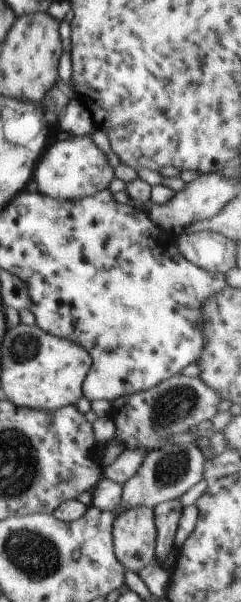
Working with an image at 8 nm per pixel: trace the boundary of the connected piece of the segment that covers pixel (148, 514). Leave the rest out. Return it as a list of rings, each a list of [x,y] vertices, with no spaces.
[[[139,506],[116,515],[112,530],[115,557],[125,571],[139,573],[155,563],[157,530],[154,510]]]

